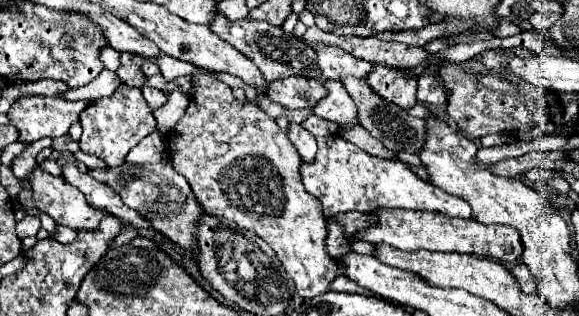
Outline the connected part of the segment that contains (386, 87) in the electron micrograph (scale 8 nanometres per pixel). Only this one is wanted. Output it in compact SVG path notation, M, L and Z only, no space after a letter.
M374 63L366 83L388 103L394 103L402 109L416 105L416 77L404 75L402 69L390 69Z

